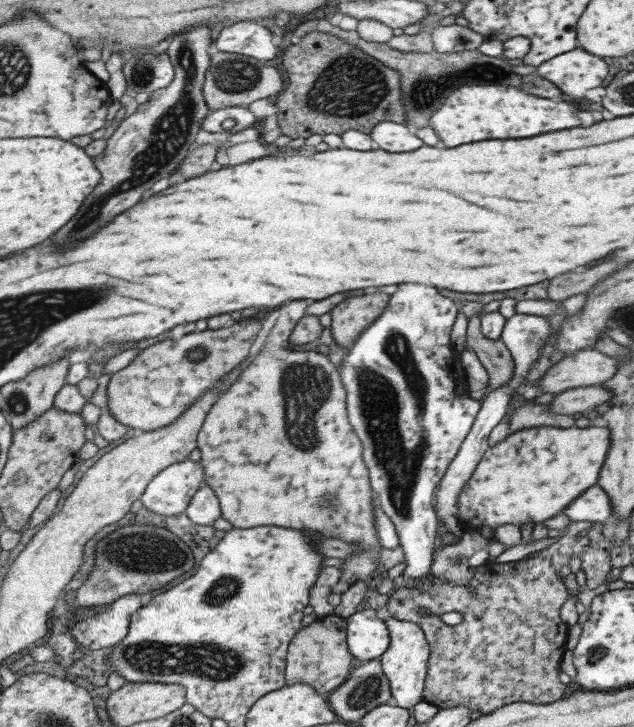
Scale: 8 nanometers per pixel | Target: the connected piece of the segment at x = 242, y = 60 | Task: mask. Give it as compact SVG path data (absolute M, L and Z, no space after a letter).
M211 51L209 64L204 74L202 97L209 110L225 107L246 106L253 100L277 95L283 88L281 74L264 61L246 57L242 54Z

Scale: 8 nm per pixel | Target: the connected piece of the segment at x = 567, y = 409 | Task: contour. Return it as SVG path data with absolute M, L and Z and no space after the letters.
M601 385L581 386L555 394L547 406L555 414L573 415L576 412L587 413L589 410L594 410L600 404L607 402L608 398L610 392Z

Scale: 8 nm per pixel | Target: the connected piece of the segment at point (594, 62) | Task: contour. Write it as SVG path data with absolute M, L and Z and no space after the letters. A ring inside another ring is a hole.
M577 46L569 52L542 62L536 66L534 72L568 96L568 100L565 101L582 107L586 90L601 86L608 68L602 58L597 58Z

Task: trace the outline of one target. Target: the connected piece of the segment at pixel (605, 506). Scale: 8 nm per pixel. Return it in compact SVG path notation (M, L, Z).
M595 484L584 490L572 500L561 512L570 521L599 522L611 516L611 504L607 495Z

